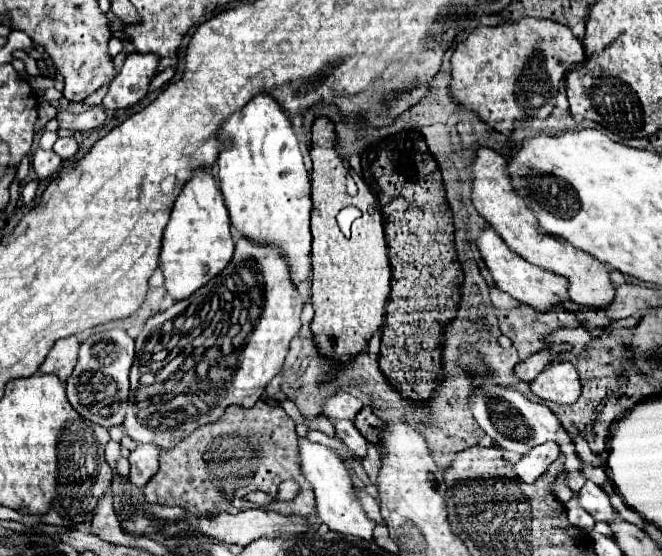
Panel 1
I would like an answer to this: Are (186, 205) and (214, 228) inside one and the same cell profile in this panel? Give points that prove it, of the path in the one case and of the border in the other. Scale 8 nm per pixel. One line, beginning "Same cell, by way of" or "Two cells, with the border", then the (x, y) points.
Same cell, by way of (205, 221)

